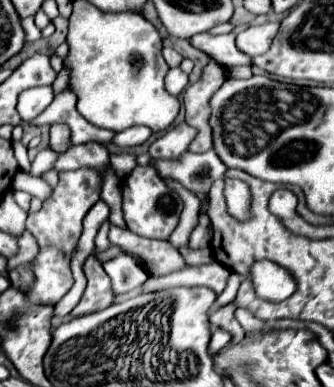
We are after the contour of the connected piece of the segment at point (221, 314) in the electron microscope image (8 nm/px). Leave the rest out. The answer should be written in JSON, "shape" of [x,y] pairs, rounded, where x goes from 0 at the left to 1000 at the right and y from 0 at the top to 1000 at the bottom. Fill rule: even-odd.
{"shape":[[[701,780],[683,786],[683,791],[671,791],[671,796],[659,796],[659,801],[647,801],[647,806],[629,817],[629,837],[635,837],[641,848],[665,848],[665,853],[689,858],[689,863],[695,863],[695,889],[713,889],[713,884],[731,873],[731,863],[725,863],[719,837],[713,837],[707,822],[701,822],[701,801],[707,801],[707,786],[701,786]]]}

